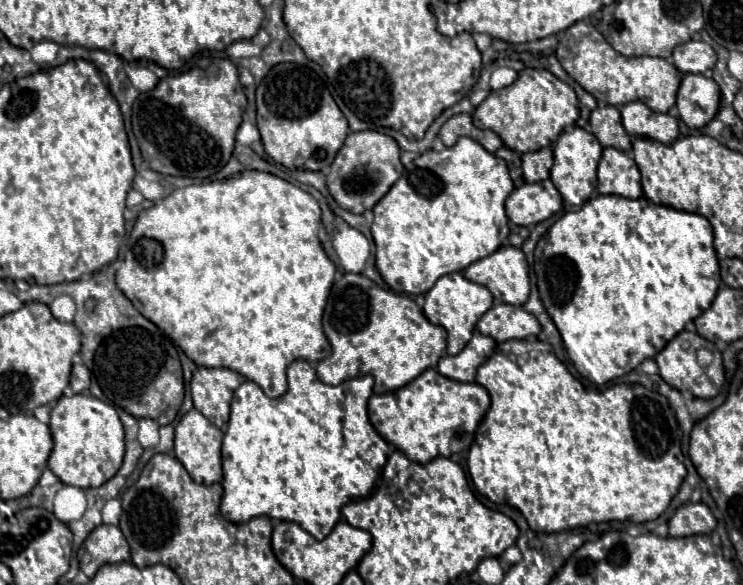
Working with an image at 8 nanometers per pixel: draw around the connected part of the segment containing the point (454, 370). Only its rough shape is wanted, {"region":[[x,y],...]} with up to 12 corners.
{"region":[[473,332],[455,356],[439,360],[439,374],[473,382],[477,368],[489,358],[495,340]]}

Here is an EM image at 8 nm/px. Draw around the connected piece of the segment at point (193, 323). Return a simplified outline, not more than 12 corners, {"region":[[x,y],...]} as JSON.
{"region":[[267,172],[139,212],[117,286],[197,368],[269,398],[335,264]]}

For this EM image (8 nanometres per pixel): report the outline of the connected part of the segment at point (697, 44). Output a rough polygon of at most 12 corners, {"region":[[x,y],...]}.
{"region":[[701,40],[673,50],[683,74],[701,74],[717,62],[715,50]]}

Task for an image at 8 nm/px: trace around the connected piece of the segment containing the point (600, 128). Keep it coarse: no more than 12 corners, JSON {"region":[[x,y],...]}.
{"region":[[599,106],[589,118],[601,146],[631,150],[617,106]]}

